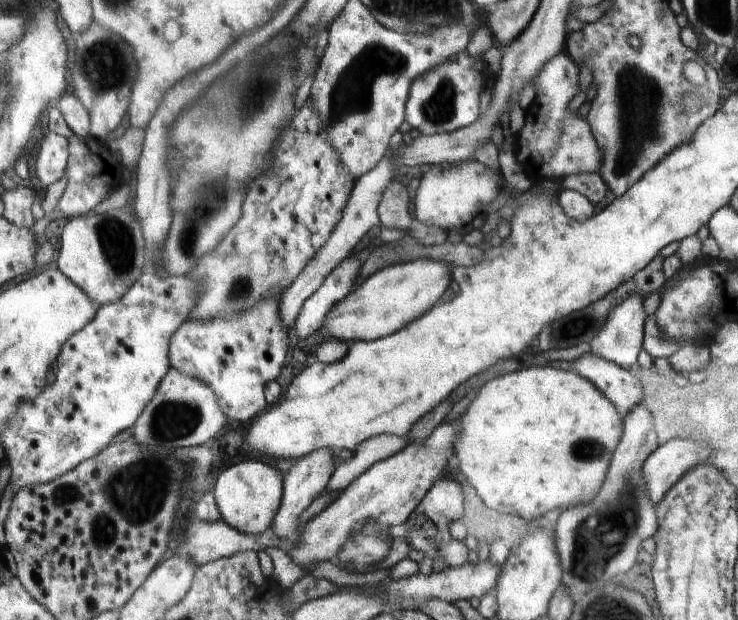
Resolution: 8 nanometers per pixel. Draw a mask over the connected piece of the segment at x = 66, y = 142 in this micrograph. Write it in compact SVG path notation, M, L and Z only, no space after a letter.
M49 131L38 149L36 174L44 188L67 176L71 160L71 140Z

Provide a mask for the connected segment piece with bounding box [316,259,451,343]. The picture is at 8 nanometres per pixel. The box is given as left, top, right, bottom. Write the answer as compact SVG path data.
M416 259L415 262L398 263L382 268L368 277L360 287L342 303L337 303L326 322L316 330L323 340L336 338L340 342L368 342L388 336L433 308L433 304L448 288L451 268L444 261Z

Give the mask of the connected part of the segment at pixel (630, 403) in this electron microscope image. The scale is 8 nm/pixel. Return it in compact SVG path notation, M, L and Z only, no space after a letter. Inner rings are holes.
M592 352L582 354L567 367L591 380L592 384L595 384L596 388L615 405L622 418L632 408L642 403L644 398L642 383L630 369L604 360L602 356L596 356Z

